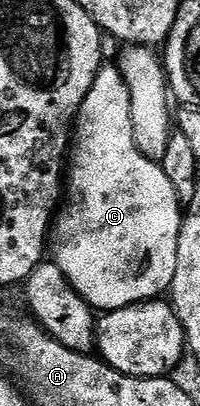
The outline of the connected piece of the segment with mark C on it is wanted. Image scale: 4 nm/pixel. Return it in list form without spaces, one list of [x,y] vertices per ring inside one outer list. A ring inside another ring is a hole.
[[[105,64],[98,71],[98,75],[94,79],[94,87],[90,87],[90,91],[80,108],[80,113],[76,116],[74,132],[70,138],[70,152],[66,157],[66,192],[63,194],[62,204],[55,214],[50,230],[51,256],[54,258],[56,266],[62,271],[62,275],[66,275],[66,279],[74,287],[74,291],[78,291],[78,295],[82,295],[82,299],[86,299],[93,310],[125,309],[126,306],[136,305],[140,301],[151,301],[159,298],[171,290],[172,280],[178,267],[178,239],[180,238],[181,224],[182,206],[170,179],[166,179],[166,171],[162,171],[159,163],[150,160],[146,155],[142,155],[142,151],[134,139],[130,91],[127,83],[124,82],[124,76],[115,64]]]

